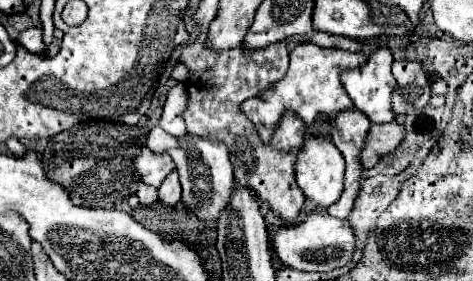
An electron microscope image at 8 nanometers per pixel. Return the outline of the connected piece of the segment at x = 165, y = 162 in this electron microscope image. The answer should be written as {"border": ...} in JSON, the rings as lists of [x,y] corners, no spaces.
{"border":[[[141,145],[141,153],[135,157],[133,165],[141,175],[141,181],[153,187],[159,187],[165,175],[175,169],[175,163],[167,153],[153,153],[147,145]]]}

